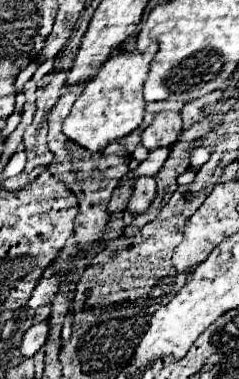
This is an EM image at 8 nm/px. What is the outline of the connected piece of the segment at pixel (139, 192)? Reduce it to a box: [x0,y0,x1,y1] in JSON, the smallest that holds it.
[128,177,156,213]

